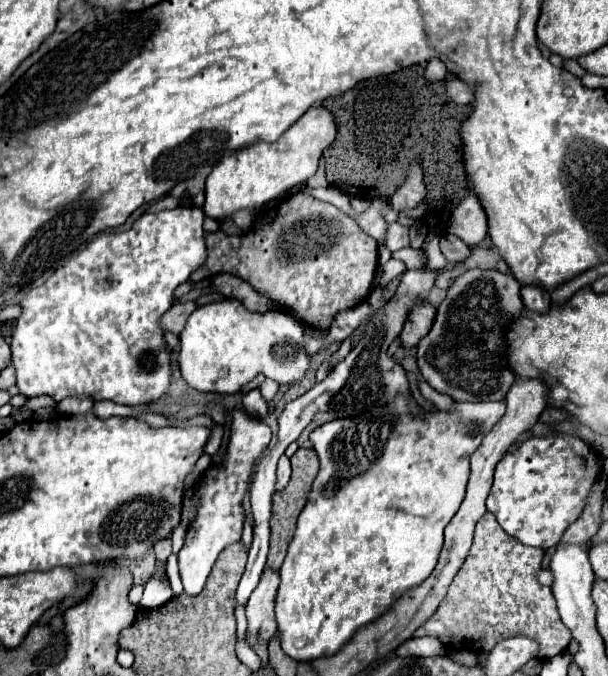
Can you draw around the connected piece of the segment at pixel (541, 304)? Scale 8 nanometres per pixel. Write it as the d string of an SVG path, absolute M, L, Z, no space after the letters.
M522 286L520 296L524 300L524 306L528 310L536 310L536 312L546 312L552 304L550 300L550 292L542 290L542 286Z

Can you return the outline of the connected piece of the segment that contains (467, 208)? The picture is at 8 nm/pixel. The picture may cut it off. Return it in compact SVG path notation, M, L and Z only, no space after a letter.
M470 194L454 212L450 218L448 234L458 236L462 242L466 242L470 248L474 248L478 242L482 242L488 234L488 222L486 214L474 194Z

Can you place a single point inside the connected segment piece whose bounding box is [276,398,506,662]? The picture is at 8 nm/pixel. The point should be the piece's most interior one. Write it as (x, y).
(390, 480)

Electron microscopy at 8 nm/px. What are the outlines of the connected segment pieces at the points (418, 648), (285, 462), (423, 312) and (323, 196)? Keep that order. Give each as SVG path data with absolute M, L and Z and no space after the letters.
M432 636L410 638L396 648L398 656L436 656L442 652L444 652L444 644Z
M282 456L278 462L278 470L276 470L276 490L282 490L290 480L290 460L288 456Z
M432 304L416 306L416 308L410 312L410 318L406 320L404 330L400 332L400 346L402 346L404 350L416 348L418 342L430 332L430 326L432 326L432 322L434 322L434 314L436 314L436 308L434 308Z
M300 186L300 190L298 192L304 192L304 194L310 194L310 196L314 196L314 198L318 198L318 200L324 200L324 202L330 202L330 204L334 204L334 206L338 206L340 210L344 210L344 212L348 212L350 216L354 214L354 210L350 208L350 204L348 204L348 198L346 198L346 194L342 194L342 192L338 192L338 188L332 188L332 186L326 186L326 188L310 188L310 186Z

